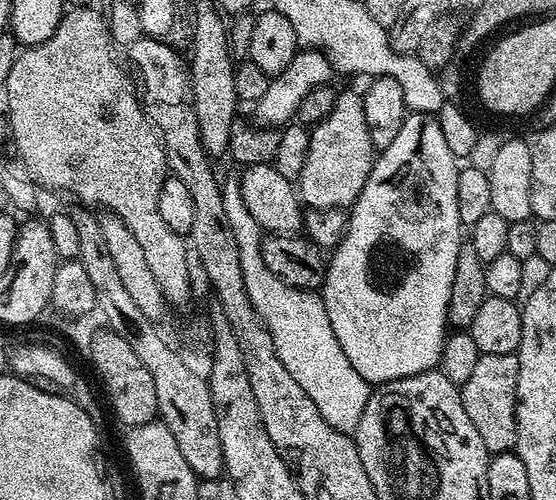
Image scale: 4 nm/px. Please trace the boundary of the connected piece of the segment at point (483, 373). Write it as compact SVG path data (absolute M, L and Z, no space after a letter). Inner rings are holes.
M515 354L479 355L468 382L460 386L464 414L476 426L486 451L491 454L517 449L516 442L516 378L518 357Z

